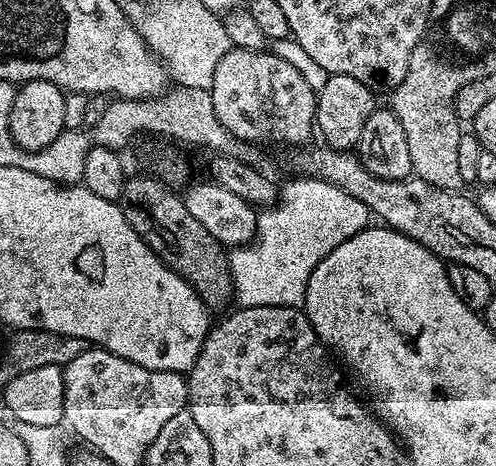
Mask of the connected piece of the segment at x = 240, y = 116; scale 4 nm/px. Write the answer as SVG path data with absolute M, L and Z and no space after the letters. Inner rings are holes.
M236 50L225 52L213 73L211 86L213 112L217 112L217 120L246 142L264 144L263 142L284 142L290 148L298 147L315 130L315 100L317 91L309 86L308 81L297 72L293 65L267 50Z

